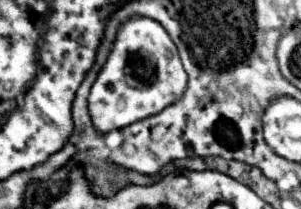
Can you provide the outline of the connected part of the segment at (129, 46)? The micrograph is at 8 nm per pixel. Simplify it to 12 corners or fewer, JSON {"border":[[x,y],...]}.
{"border":[[130,17],[88,95],[100,133],[156,115],[188,75],[166,29]]}

